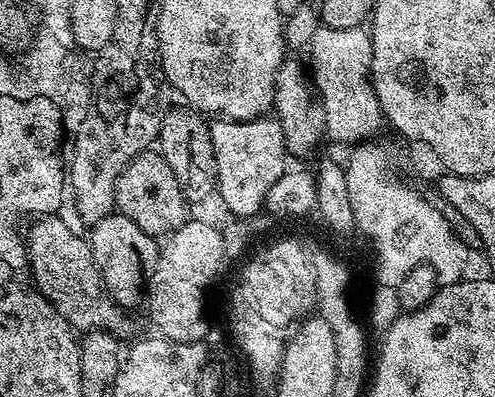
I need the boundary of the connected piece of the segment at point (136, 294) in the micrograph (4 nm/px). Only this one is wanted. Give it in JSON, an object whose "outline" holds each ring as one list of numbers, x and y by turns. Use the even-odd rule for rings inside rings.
{"outline":[[114,214,103,218,98,224,92,225,87,239,93,251,95,266,101,275,101,281,109,292,109,297,126,310,132,310,137,303,142,303,147,292,149,275,155,270,155,262,159,244,152,236,148,236,131,218]]}

